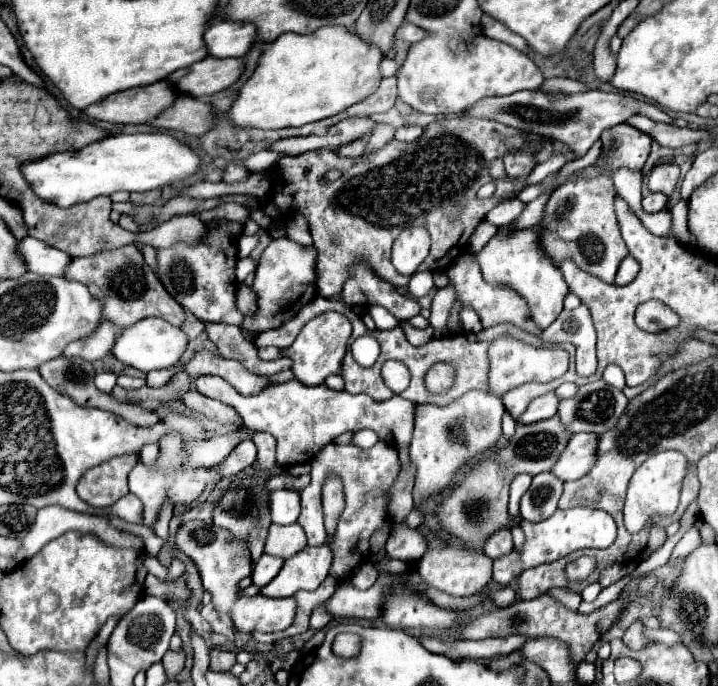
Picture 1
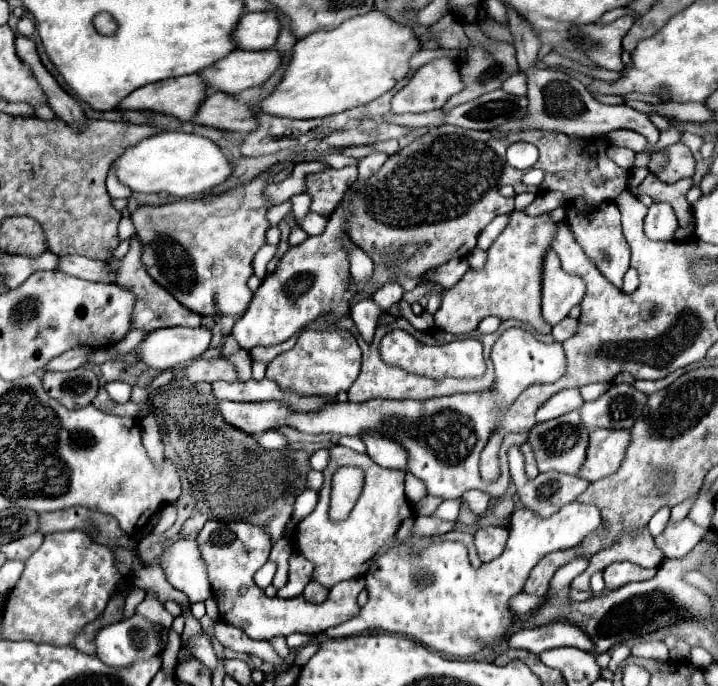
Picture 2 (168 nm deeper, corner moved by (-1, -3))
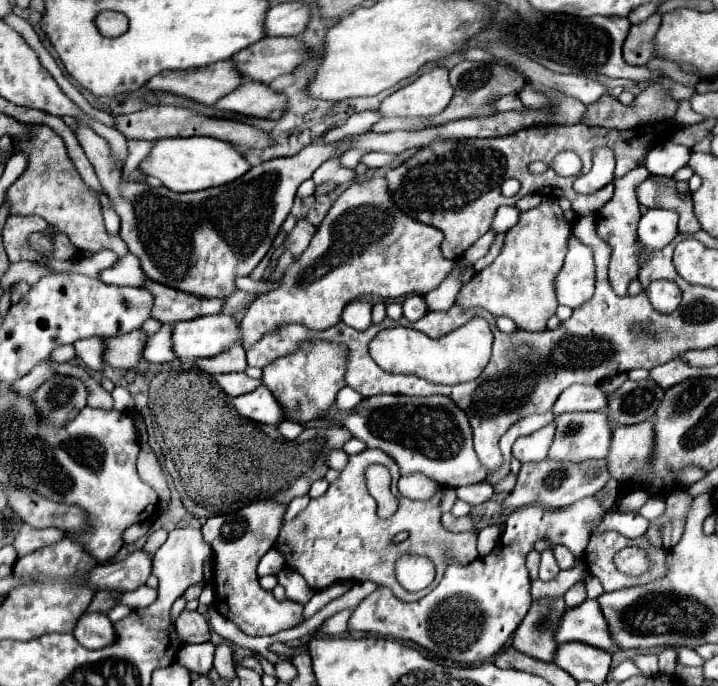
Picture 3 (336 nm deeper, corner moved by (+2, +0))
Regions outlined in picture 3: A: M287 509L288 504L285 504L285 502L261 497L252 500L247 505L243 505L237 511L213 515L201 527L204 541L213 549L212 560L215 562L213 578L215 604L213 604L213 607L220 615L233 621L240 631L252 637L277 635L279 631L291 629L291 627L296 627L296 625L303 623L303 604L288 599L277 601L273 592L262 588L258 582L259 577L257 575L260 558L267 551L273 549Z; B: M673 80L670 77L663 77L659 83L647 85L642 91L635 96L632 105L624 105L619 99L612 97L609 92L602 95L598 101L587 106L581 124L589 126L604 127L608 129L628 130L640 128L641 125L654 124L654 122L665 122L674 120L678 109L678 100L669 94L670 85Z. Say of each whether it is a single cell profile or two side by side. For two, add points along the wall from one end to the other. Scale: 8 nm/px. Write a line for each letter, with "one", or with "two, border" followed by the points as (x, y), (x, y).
A: one
B: one

